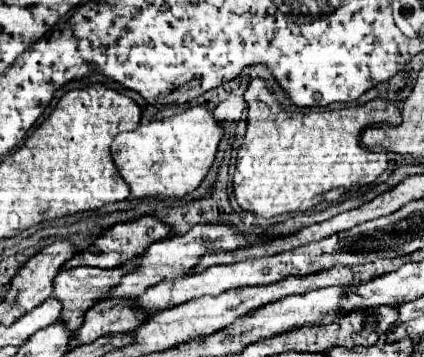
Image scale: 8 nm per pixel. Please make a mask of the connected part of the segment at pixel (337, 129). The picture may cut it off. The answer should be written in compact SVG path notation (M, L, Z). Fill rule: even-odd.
M261 77L251 79L247 91L247 133L243 145L237 153L237 165L233 175L235 185L235 199L243 211L251 211L259 217L271 219L283 213L295 211L309 211L311 207L327 201L333 195L325 195L331 191L343 191L353 185L369 185L387 169L387 153L375 153L361 145L363 129L377 125L377 123L391 123L397 125L401 121L401 109L395 101L389 99L373 99L357 107L343 107L335 111L311 113L309 117L299 117L297 111L289 111L275 99L275 93L267 89Z

